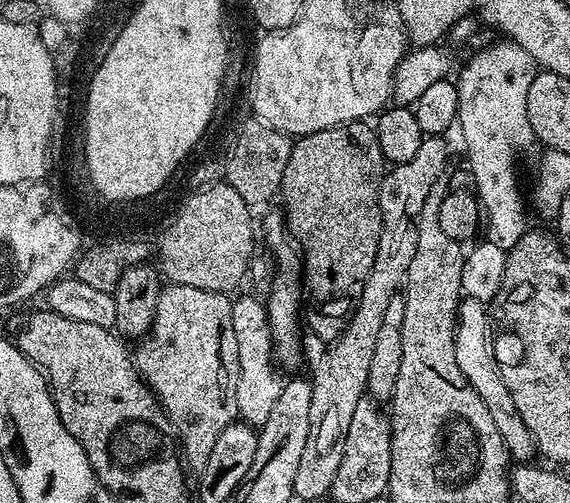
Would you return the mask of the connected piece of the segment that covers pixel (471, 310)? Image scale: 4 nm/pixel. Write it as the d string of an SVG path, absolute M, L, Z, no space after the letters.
M464 298L459 305L459 317L455 326L455 352L457 353L457 366L461 368L461 373L465 373L465 381L477 389L477 397L485 401L485 409L493 416L493 422L497 425L497 433L501 433L503 448L506 449L508 456L516 464L527 465L532 462L531 458L536 458L537 448L535 439L529 433L529 425L521 421L521 413L517 413L517 405L513 402L513 395L509 393L509 385L501 375L501 368L497 363L497 357L494 356L494 337L496 328L493 326L492 316L488 308L479 299Z

